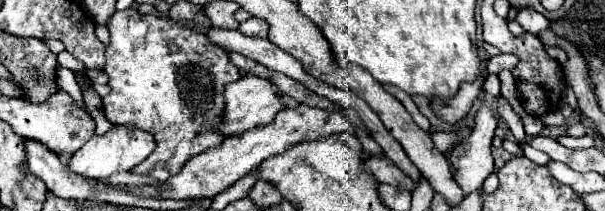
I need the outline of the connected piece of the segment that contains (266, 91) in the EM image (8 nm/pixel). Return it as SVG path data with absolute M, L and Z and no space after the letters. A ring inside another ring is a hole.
M246 75L246 77L240 77L234 83L228 83L226 85L226 93L224 93L226 111L224 111L222 131L226 135L236 135L236 133L248 131L252 127L270 123L274 119L274 115L286 107L282 103L282 99L280 99L280 95L282 93L278 91L278 87L274 87L274 83L270 83L268 79L256 77L256 75Z

